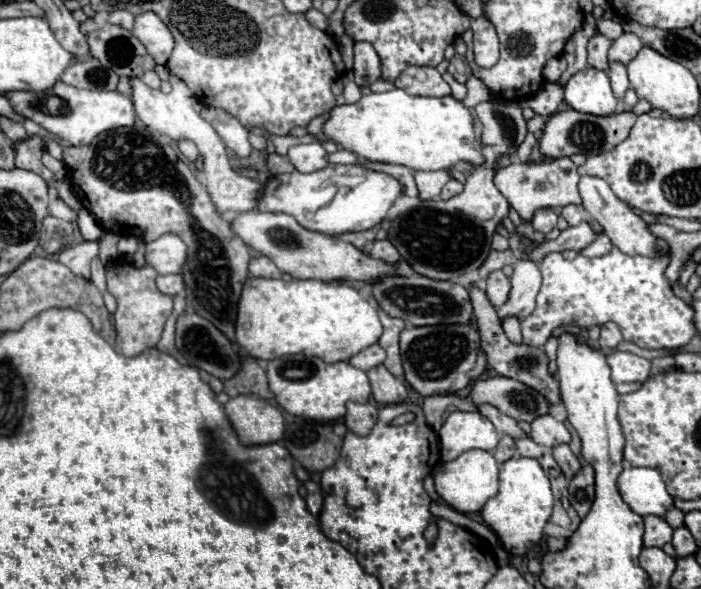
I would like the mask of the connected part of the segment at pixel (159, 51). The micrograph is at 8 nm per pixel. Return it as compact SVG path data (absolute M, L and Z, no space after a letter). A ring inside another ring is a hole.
M156 12L138 14L132 32L158 64L166 64L170 54L176 50L176 40L172 38L172 32L166 28L166 24L162 24Z

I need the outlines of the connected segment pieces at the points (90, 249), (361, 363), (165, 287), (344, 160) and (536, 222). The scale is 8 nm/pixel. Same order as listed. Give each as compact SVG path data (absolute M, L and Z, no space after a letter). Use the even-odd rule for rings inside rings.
M80 242L76 246L64 248L58 254L58 260L68 266L76 276L90 278L90 262L98 254L98 242Z
M372 344L372 346L364 348L362 352L358 352L356 356L352 356L352 358L350 358L350 364L366 372L366 370L370 370L370 368L374 368L374 366L382 364L382 362L384 362L384 358L386 358L384 348L382 348L380 344Z
M182 274L158 276L158 278L156 278L156 286L158 286L160 292L170 294L170 296L180 294L180 292L184 292L184 288L186 288L186 286L184 286L184 280L182 280Z
M338 148L334 154L328 156L328 160L332 164L356 164L358 162L358 156L350 150L344 150L344 148Z
M538 210L532 218L532 226L544 234L548 234L552 228L556 228L556 220L558 220L558 214L554 210Z

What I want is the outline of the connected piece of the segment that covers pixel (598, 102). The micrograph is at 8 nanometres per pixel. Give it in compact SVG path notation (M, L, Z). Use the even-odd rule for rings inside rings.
M592 66L576 72L564 90L564 100L570 108L584 114L608 116L616 110L616 96L612 94L608 74Z

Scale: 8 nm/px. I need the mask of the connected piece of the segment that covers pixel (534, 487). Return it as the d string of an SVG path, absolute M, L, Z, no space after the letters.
M510 458L500 466L500 490L482 508L484 522L496 532L504 550L514 556L524 556L530 546L540 544L544 526L552 514L550 480L534 458Z

